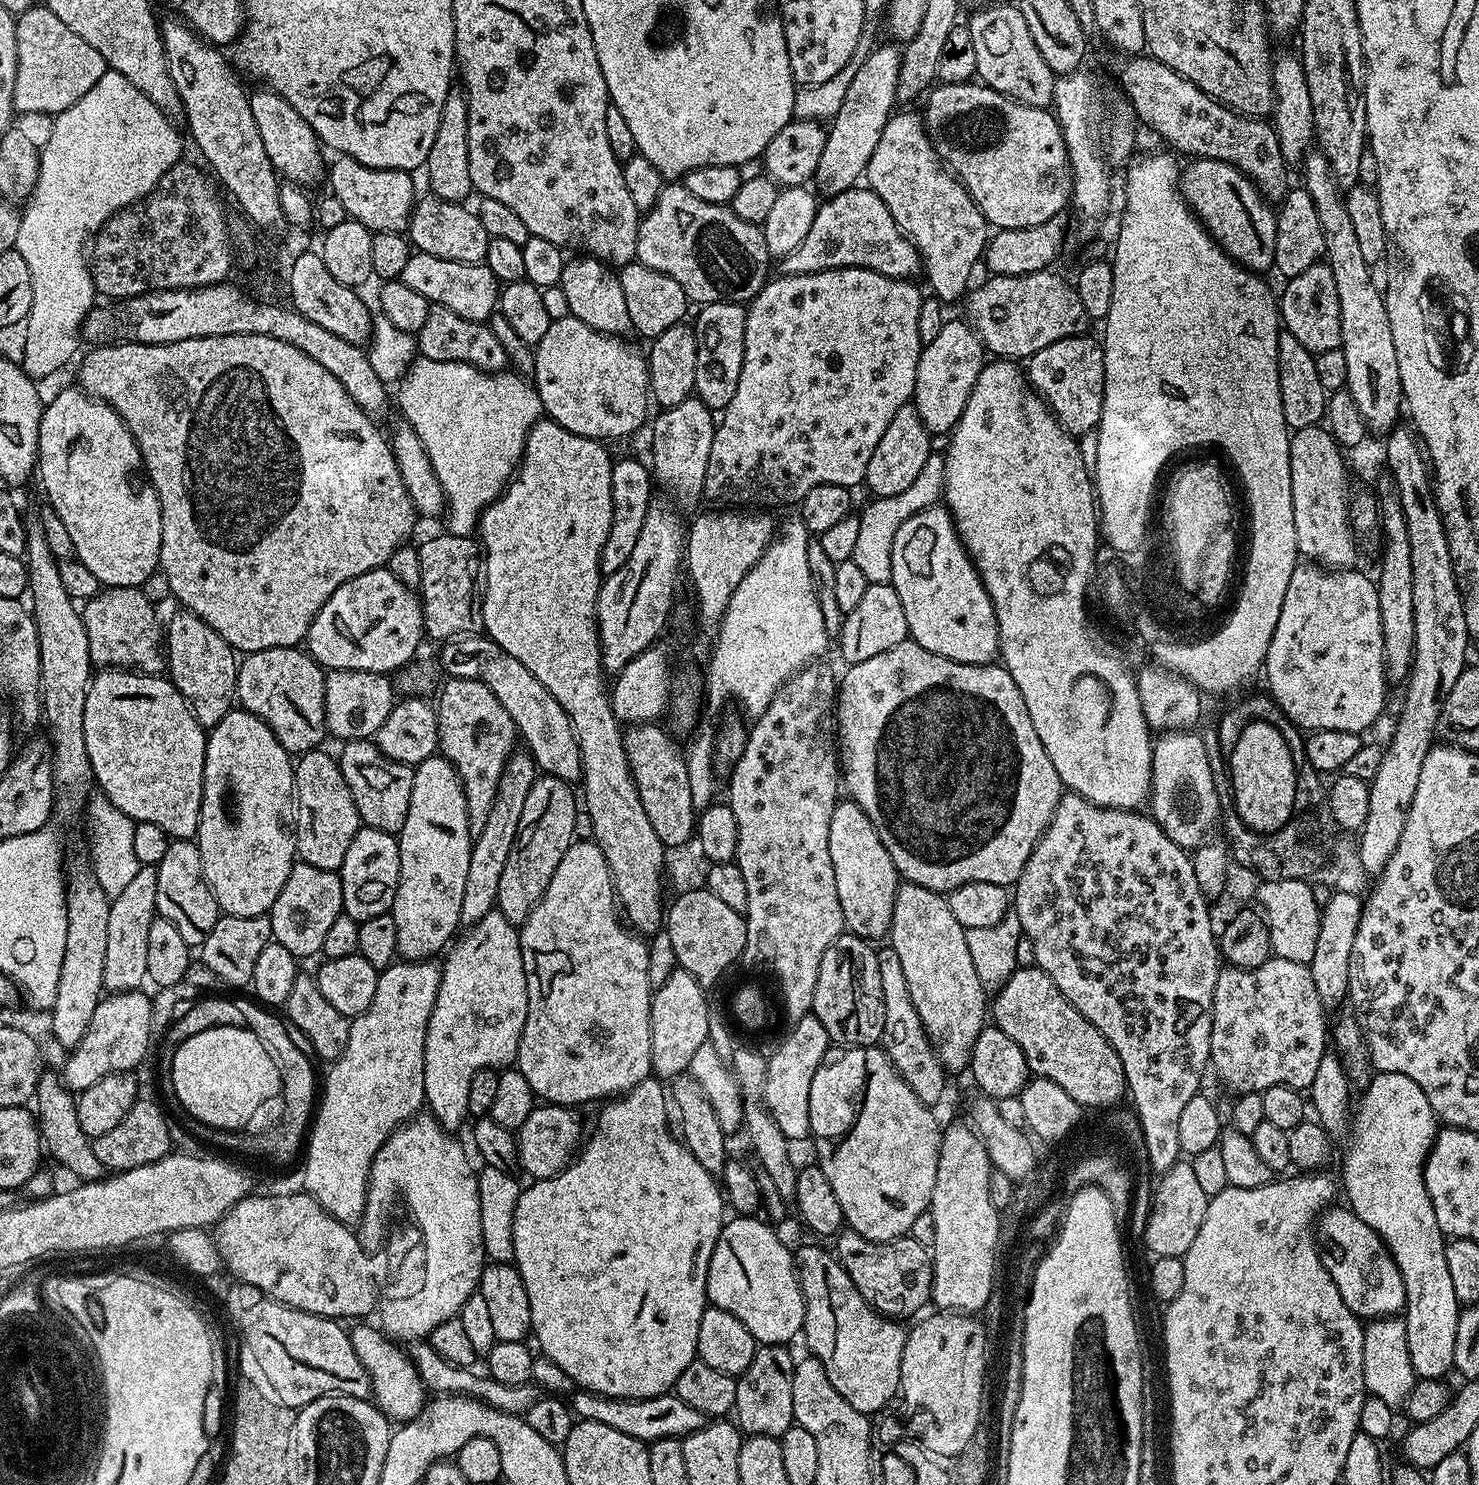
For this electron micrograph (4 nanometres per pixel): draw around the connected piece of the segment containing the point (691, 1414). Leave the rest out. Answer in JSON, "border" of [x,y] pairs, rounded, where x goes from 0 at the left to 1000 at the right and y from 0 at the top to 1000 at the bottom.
{"border":[[[389,936],[386,938],[385,947],[391,956],[407,958],[421,966],[426,966],[426,968],[431,968],[436,971],[447,970],[448,968],[462,968],[469,966],[473,962],[475,962],[477,958],[477,955],[475,952],[469,949],[469,947],[464,947],[464,944],[461,944],[461,941],[458,941],[456,939],[440,940],[436,943],[419,943],[417,940],[406,940],[403,937]]]}

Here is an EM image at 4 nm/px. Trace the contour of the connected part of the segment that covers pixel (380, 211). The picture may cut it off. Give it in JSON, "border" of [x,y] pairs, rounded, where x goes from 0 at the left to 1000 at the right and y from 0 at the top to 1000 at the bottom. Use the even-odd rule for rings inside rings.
{"border":[[[228,104],[227,108],[224,108],[223,112],[220,116],[220,124],[223,126],[224,131],[229,133],[229,136],[231,136],[231,139],[234,139],[234,144],[236,147],[245,149],[245,152],[247,152],[251,156],[273,156],[276,153],[276,148],[279,145],[279,141],[283,134],[281,130],[281,124],[279,122],[280,120],[279,116],[272,116],[268,113],[248,113],[245,112],[245,109],[242,109],[236,105]]]}

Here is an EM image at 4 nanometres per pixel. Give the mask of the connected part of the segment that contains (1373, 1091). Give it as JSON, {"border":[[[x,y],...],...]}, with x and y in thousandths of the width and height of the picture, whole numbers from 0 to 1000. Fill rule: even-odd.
{"border":[[[930,722],[922,735],[922,739],[914,752],[914,763],[911,765],[911,774],[909,776],[907,803],[911,805],[911,813],[918,818],[918,820],[921,820],[926,828],[935,834],[948,858],[948,863],[951,866],[948,888],[951,893],[952,907],[955,908],[953,917],[957,921],[958,927],[961,929],[972,929],[978,927],[978,924],[981,925],[983,921],[983,912],[980,909],[986,898],[989,880],[984,875],[983,863],[978,853],[978,833],[972,826],[972,820],[970,820],[970,812],[963,795],[963,784],[971,768],[972,755],[967,742],[964,742],[964,737],[961,737],[961,731],[959,731],[959,729],[953,729],[953,726],[948,723]]]}

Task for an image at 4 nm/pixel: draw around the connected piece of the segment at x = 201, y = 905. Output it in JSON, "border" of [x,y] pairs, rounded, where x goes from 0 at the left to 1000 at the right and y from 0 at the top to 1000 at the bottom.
{"border":[[[132,565],[116,566],[110,577],[110,580],[104,582],[107,589],[107,605],[105,613],[108,617],[118,621],[120,629],[123,629],[123,634],[128,637],[135,637],[145,626],[145,621],[149,619],[150,615],[146,609],[146,605],[138,593],[137,586],[137,575]]]}

